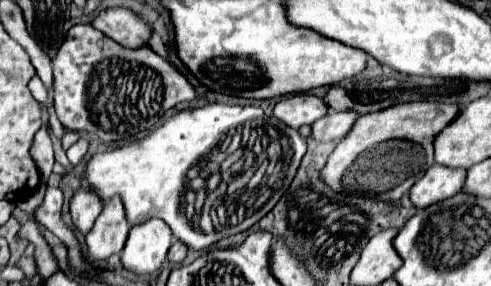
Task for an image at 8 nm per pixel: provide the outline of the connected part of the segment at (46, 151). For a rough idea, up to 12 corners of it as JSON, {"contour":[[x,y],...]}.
{"contour":[[44,125],[34,137],[32,159],[36,161],[42,181],[46,183],[54,151]]}

